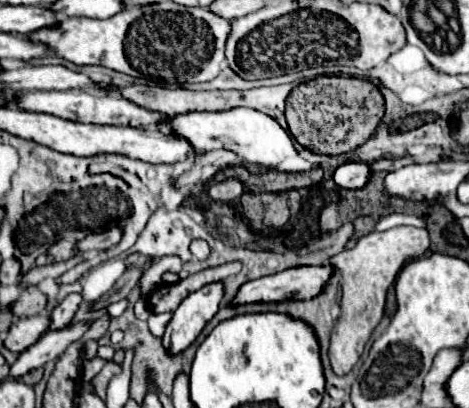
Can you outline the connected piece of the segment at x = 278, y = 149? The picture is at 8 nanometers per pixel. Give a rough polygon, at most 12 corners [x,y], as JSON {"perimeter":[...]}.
{"perimeter":[[249,108],[165,124],[197,150],[273,168],[297,154],[277,120]]}

